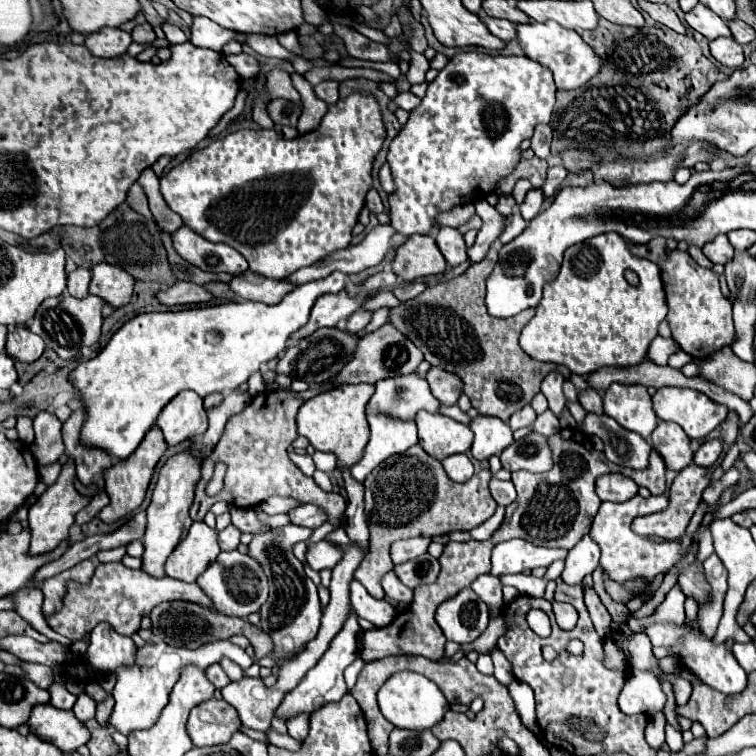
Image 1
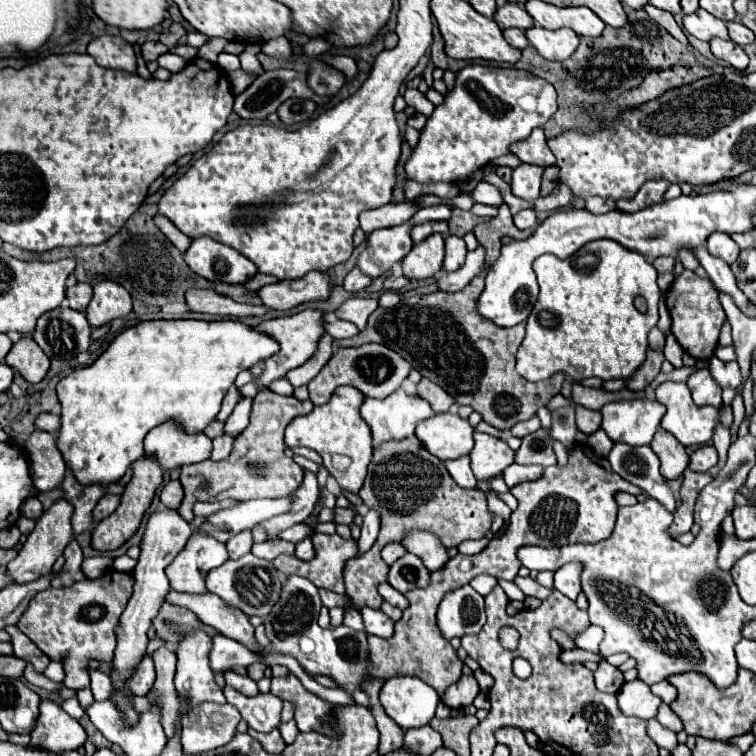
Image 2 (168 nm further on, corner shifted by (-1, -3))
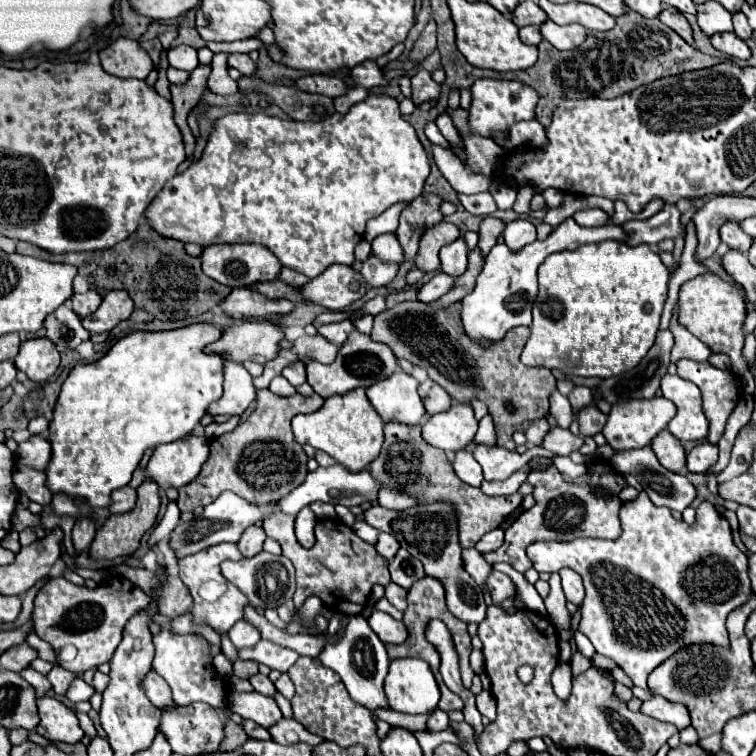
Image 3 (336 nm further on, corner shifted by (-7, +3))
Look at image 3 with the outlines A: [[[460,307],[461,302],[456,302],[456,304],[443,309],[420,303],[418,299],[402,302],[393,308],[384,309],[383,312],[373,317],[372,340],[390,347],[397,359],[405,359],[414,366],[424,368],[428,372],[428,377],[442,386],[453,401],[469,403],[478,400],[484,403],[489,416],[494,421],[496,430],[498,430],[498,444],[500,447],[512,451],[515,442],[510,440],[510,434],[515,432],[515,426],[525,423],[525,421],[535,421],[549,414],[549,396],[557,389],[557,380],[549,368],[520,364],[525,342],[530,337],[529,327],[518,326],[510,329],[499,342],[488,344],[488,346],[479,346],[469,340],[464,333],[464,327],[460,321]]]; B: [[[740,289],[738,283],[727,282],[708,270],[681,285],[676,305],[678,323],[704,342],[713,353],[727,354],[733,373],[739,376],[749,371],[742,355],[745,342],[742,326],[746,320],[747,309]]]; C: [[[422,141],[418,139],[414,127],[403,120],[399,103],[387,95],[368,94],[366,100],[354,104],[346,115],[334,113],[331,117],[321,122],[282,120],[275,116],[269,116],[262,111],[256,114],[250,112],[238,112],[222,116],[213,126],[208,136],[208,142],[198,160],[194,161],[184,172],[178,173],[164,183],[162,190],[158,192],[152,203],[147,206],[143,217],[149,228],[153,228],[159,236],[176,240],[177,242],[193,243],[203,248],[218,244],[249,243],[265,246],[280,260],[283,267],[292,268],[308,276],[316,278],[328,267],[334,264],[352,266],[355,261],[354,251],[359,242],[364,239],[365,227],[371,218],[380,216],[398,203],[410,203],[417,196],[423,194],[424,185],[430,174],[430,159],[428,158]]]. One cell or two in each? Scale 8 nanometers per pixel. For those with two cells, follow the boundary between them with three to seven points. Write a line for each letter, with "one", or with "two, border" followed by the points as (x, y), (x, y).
A: one
B: one
C: one

